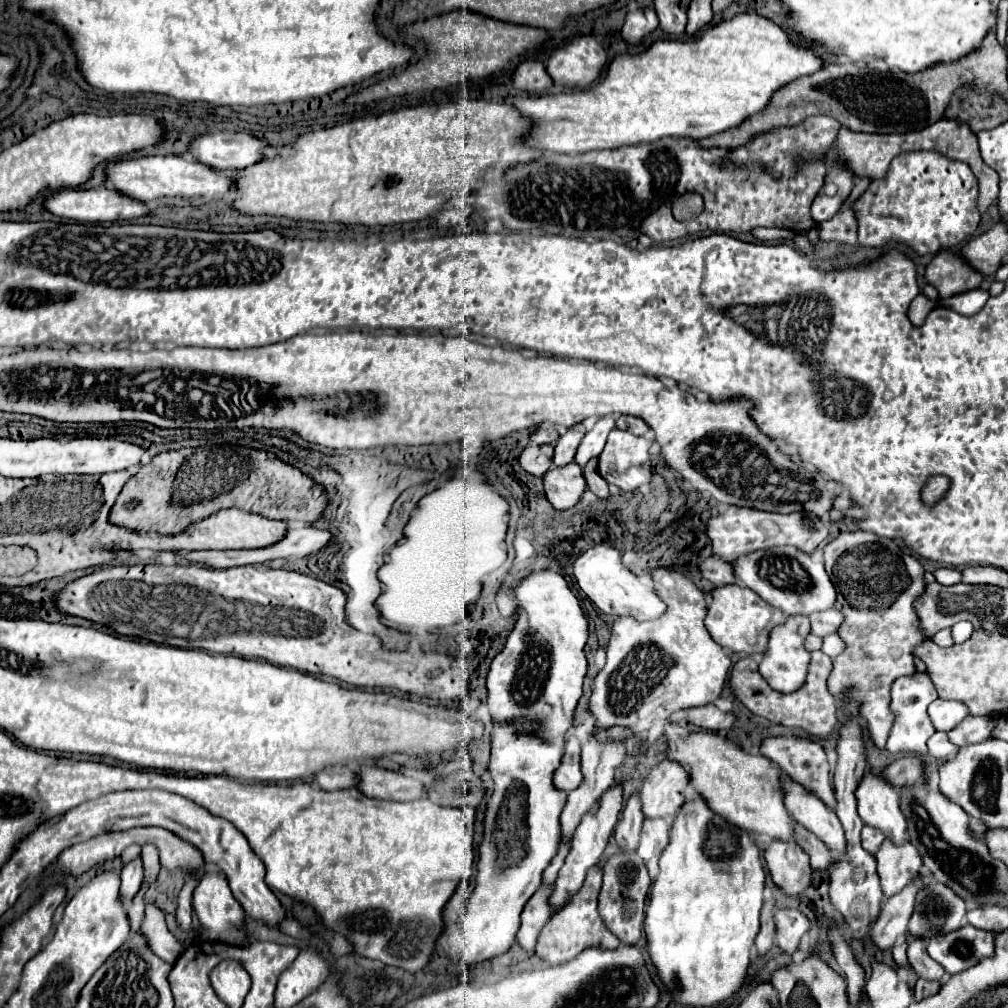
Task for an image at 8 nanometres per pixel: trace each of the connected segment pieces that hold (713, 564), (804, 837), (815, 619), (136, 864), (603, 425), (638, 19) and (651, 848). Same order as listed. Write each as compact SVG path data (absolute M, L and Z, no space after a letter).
M709 555L707 559L703 559L699 563L699 571L713 585L725 585L725 583L733 583L735 581L731 565L727 561L721 561L721 557L717 557L717 555Z
M795 825L795 841L801 845L801 849L811 857L811 867L815 871L829 871L835 863L831 851L825 847L823 841L819 841L815 835L811 835L803 825Z
M825 609L825 611L811 613L809 621L811 621L811 633L825 637L825 635L837 633L839 625L843 623L843 615L839 609Z
M137 857L131 863L123 865L121 869L121 893L125 901L131 901L135 897L135 893L141 887L141 881L143 881L143 861L141 857Z
M601 417L597 421L597 425L583 437L579 449L577 449L577 455L575 455L575 463L579 467L585 467L585 463L591 459L591 457L599 457L599 453L603 451L605 447L605 441L607 441L607 435L609 431L615 427L615 419L613 417Z
M641 7L641 9L637 9L637 11L627 13L621 35L623 35L629 43L639 43L639 41L643 39L643 35L655 31L657 25L659 25L659 21L657 21L655 9L653 9L653 7Z
M643 819L641 825L641 841L639 841L639 857L649 863L653 857L659 857L661 851L667 847L669 841L669 827L665 819Z

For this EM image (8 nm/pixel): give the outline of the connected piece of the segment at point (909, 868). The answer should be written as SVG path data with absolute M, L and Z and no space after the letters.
M885 839L875 857L881 889L889 897L899 893L907 881L915 879L923 871L921 855L909 841L895 845L893 841Z

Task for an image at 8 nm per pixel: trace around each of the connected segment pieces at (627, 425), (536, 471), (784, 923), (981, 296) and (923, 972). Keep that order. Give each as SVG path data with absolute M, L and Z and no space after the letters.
M619 415L617 417L617 429L621 431L629 431L633 435L645 435L649 431L649 425L633 415Z
M541 445L541 447L527 447L523 453L521 453L521 459L519 459L521 467L535 475L535 477L543 477L551 463L553 463L553 447L551 445Z
M777 909L775 921L777 921L779 947L785 953L793 955L797 951L801 937L809 931L809 919L797 909Z
M971 289L971 291L965 291L965 293L959 293L959 295L943 299L941 305L949 307L949 309L961 313L961 315L975 315L987 303L987 299L989 299L989 291Z
M911 939L909 947L907 947L907 957L911 967L915 969L917 977L931 977L941 981L943 979L943 969L939 969L939 963L933 961L927 953L927 945L923 939Z

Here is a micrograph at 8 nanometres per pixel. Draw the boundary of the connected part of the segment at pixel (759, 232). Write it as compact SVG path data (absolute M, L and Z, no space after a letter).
M757 227L751 231L753 237L761 239L761 241L775 241L775 239L793 239L793 233L787 231L787 229L763 229L763 227Z

